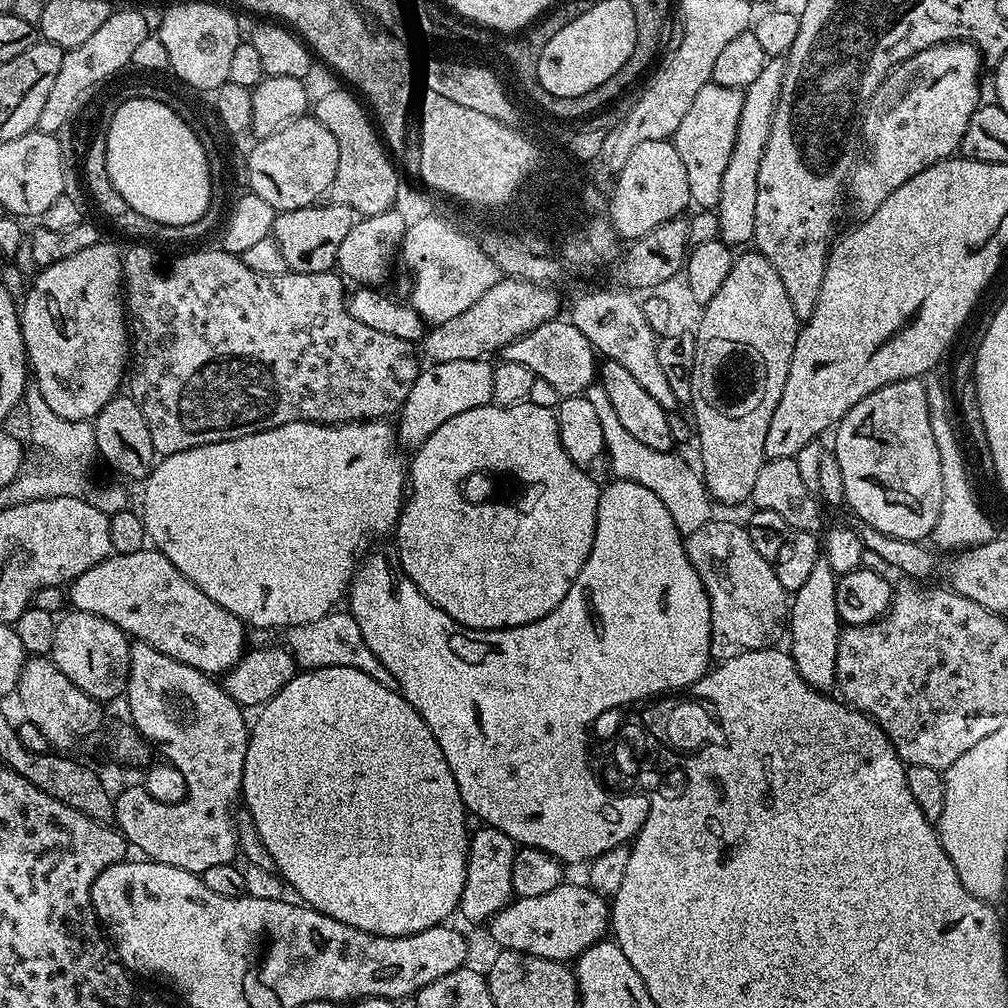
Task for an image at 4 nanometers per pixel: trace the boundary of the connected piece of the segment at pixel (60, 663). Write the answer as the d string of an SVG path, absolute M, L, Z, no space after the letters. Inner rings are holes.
M68 610L56 621L50 659L74 686L78 686L78 690L90 698L107 702L115 696L125 695L130 674L129 643L129 637L114 626L114 622L106 622L106 618L98 618L98 614Z

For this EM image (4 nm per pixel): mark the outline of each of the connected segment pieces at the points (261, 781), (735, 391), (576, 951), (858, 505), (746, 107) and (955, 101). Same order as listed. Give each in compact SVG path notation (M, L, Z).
M326 666L325 668L309 668L297 671L296 675L290 678L290 682L286 682L286 686L282 686L282 690L278 690L278 694L271 696L262 705L259 711L255 713L255 716L256 721L254 719L251 721L248 733L248 749L246 750L246 762L244 763L244 773L242 774L242 804L254 818L254 826L258 826L258 834L262 838L262 846L266 846L266 850L270 850L270 858L274 858L276 872L285 885L291 891L293 888L301 896L297 897L307 907L313 908L315 912L326 914L338 922L346 922L346 926L354 926L358 930L366 930L375 936L409 936L410 934L418 934L422 930L441 927L447 921L444 919L451 912L455 913L460 906L462 886L466 882L470 827L468 828L467 822L464 821L466 809L462 798L458 794L458 782L454 782L454 774L446 762L446 754L442 754L442 746L438 746L434 734L430 734L430 726L426 726L426 722L414 710L414 706L410 706L410 702L406 702L399 691L386 690L386 686L374 682L374 678L370 678L370 674L362 674L362 670L350 670L350 666Z
M748 250L745 256L737 255L730 266L730 274L726 274L726 282L722 282L722 290L710 298L710 302L703 305L700 316L700 325L694 328L696 338L696 361L694 362L694 374L692 375L692 399L690 407L696 415L696 432L700 435L700 464L704 484L708 487L708 495L712 497L717 505L740 504L747 501L754 490L754 482L758 478L758 470L764 465L764 443L766 442L766 430L770 430L770 418L778 406L778 398L782 398L786 378L790 370L790 362L794 354L796 339L802 327L801 321L796 319L794 306L790 306L790 298L786 294L786 286L782 286L782 278L778 278L778 272L760 252Z
M565 882L546 894L537 894L535 898L513 899L487 921L487 928L497 949L572 962L587 948L605 939L610 928L610 904L587 883Z
M923 379L899 380L893 384L882 386L878 390L874 390L874 394L870 394L866 398L862 398L862 402L858 402L840 421L836 432L836 445L834 451L836 461L842 470L842 478L846 486L846 494L844 499L847 507L852 507L856 511L856 520L874 526L874 530L882 530L882 534L890 534L894 538L902 538L903 540L914 540L924 542L929 539L934 530L934 526L940 517L942 510L942 498L944 497L944 487L942 486L942 462L938 454L938 442L934 442L934 430L932 429L932 416L928 412L928 389Z
M772 58L762 66L762 74L758 74L758 78L754 78L754 82L750 82L750 86L743 89L742 118L738 118L734 150L722 174L720 196L714 205L719 239L729 246L751 245L754 240L754 209L758 203L758 166L762 162L762 154L766 150L766 142L770 136L770 126L782 90L783 77L784 60Z
M963 42L935 44L903 60L898 67L889 72L888 77L878 86L878 90L874 90L874 94L864 105L862 115L858 120L858 128L860 124L860 140L864 143L864 153L858 156L850 172L850 188L852 184L853 194L865 204L865 209L871 210L882 206L882 202L886 202L886 198L890 198L890 194L894 194L894 190L898 190L898 186L902 186L902 182L914 178L914 174L926 170L931 164L937 164L939 160L949 159L959 149L962 134L966 134L966 124L970 122L970 114L974 114L974 110L979 108L982 103L982 97L980 97L980 64L982 65L982 57L975 44Z

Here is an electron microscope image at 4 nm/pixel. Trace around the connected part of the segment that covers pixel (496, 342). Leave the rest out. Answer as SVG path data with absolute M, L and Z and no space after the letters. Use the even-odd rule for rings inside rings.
M501 278L486 294L474 302L468 310L455 315L449 321L442 321L425 331L422 341L422 356L425 361L441 364L442 362L462 362L491 357L491 352L499 353L510 342L520 340L530 330L542 326L546 322L557 319L560 300L552 293L551 287L543 284L532 284L530 281L513 278Z

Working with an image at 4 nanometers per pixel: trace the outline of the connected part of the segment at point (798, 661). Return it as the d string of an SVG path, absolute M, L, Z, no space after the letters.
M823 556L814 564L806 583L793 593L788 615L789 655L800 677L812 688L829 693L836 685L837 646L842 621L837 610L837 576Z

